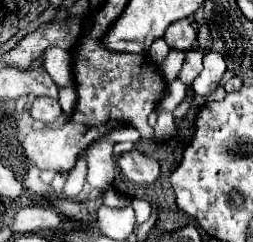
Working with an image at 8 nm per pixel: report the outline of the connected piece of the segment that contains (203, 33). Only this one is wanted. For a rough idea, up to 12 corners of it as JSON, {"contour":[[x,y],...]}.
{"contour":[[206,25],[198,29],[198,47],[204,53],[212,49]]}

